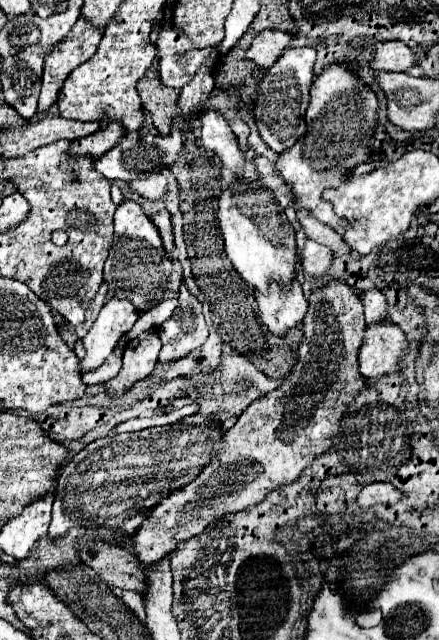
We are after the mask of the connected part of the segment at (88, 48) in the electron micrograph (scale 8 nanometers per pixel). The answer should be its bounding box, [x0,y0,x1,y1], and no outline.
[37,18,103,116]

